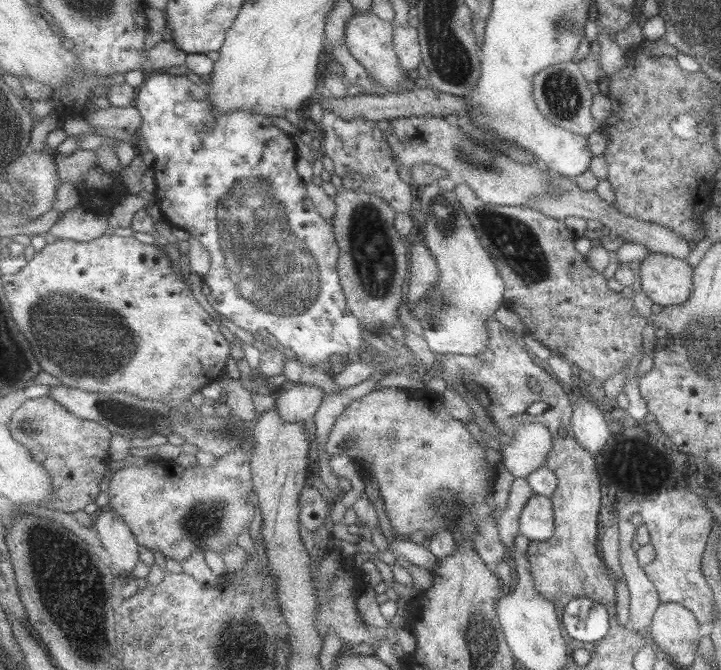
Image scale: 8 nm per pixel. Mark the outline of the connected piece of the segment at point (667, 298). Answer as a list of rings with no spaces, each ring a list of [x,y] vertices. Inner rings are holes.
[[[649,253],[639,265],[640,290],[662,307],[682,305],[693,288],[692,268],[685,259]]]

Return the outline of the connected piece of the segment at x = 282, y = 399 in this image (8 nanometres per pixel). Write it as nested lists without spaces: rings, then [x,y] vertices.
[[[297,383],[285,392],[275,394],[275,405],[285,423],[315,420],[323,397],[327,395],[312,384]]]

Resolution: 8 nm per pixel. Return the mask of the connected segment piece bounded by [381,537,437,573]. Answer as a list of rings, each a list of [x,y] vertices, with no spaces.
[[[393,537],[392,542],[381,556],[383,563],[385,562],[386,565],[394,564],[398,557],[402,557],[411,565],[433,572],[437,559],[424,544],[419,545],[410,541],[409,538],[401,539],[396,537]]]

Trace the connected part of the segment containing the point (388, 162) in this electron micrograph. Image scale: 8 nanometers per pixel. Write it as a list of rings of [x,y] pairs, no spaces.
[[[324,110],[318,133],[322,137],[325,152],[335,164],[336,174],[343,180],[344,188],[363,188],[385,199],[395,214],[409,215],[411,202],[415,199],[415,187],[399,179],[397,166],[383,138],[383,130],[375,121],[367,121],[362,117],[347,121],[332,110]]]

